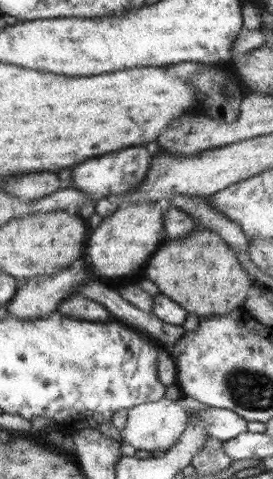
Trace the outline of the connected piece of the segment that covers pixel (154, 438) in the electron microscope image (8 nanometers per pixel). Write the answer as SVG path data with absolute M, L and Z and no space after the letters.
M166 397L156 402L146 402L128 409L128 420L120 436L122 442L134 446L138 450L148 450L155 454L172 448L187 427L189 413L180 402Z

